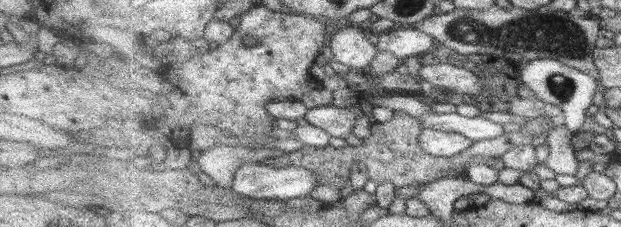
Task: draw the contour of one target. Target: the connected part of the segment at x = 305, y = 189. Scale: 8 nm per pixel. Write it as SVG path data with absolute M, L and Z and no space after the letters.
M255 162L237 171L232 190L241 197L258 200L284 200L306 196L318 185L316 175L304 167L282 167Z

